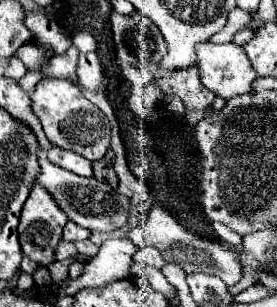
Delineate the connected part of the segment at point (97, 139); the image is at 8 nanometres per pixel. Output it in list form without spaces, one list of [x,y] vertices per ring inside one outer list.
[[[42,79],[32,93],[32,109],[40,117],[52,145],[76,151],[88,161],[98,161],[110,149],[110,123],[104,113],[84,97],[70,79]]]

